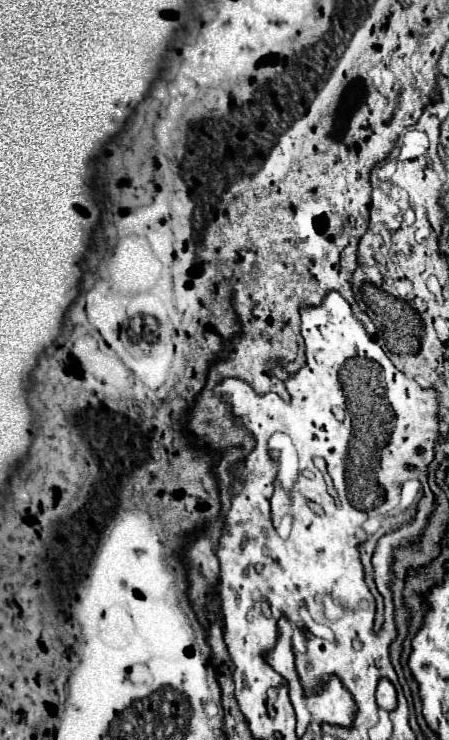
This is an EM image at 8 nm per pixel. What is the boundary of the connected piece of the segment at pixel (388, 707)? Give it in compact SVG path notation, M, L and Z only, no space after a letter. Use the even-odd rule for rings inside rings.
M381 678L378 682L376 702L380 709L389 712L397 707L397 690L395 690L395 686L387 678Z

